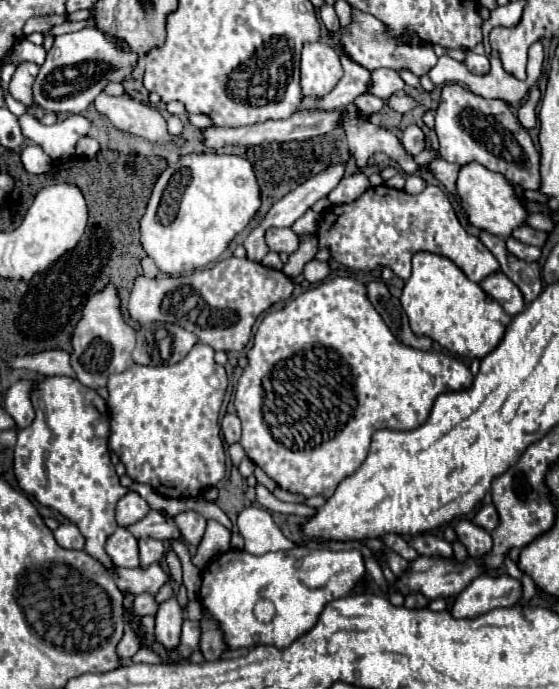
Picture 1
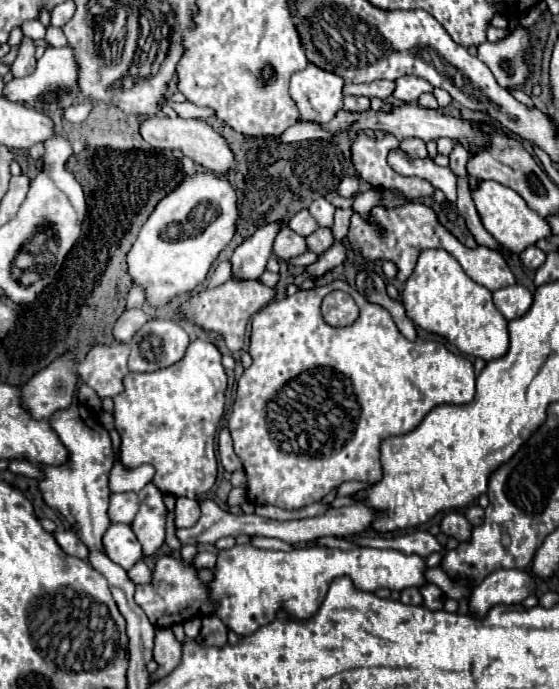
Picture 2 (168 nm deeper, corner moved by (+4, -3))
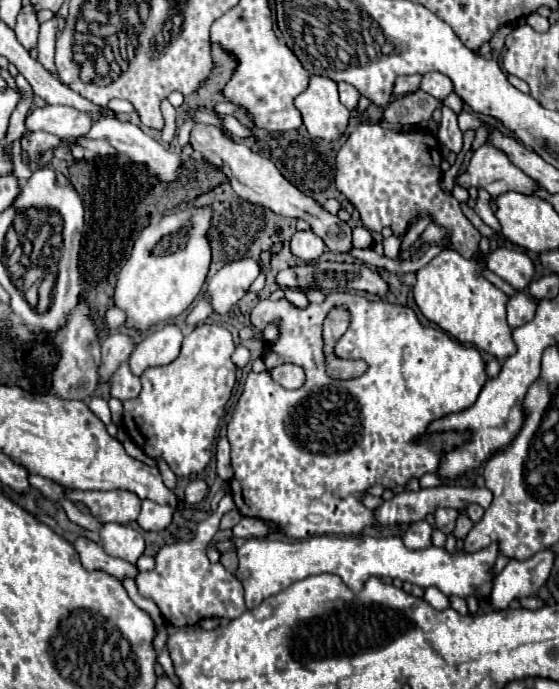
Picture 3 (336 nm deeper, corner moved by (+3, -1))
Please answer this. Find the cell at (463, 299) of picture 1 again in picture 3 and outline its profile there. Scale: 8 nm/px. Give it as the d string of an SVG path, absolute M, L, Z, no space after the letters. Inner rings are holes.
M444 249L430 263L416 271L416 283L412 291L420 313L460 343L474 345L476 349L486 351L500 361L516 353L512 329L506 323L508 297L482 277L476 259L464 259L454 249Z

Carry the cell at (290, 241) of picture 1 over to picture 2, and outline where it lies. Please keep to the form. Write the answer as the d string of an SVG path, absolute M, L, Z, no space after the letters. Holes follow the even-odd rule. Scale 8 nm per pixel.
M283 227L283 229L277 233L273 251L275 251L275 255L281 257L281 259L291 259L291 257L299 257L299 255L307 253L307 243L305 243L305 237L297 235L297 233L291 231L289 227Z

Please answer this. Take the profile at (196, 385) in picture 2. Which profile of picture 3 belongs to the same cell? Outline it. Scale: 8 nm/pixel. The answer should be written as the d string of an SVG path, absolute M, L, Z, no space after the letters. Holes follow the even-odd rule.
M202 323L196 325L196 329L184 337L182 351L176 361L164 367L150 367L146 369L142 379L142 391L136 399L124 401L124 415L122 415L122 427L128 433L128 437L152 459L162 459L168 463L168 467L176 473L176 477L196 477L204 473L212 459L212 443L214 435L220 423L220 417L224 415L224 405L230 399L232 387L234 387L234 375L236 365L230 361L230 355L234 351L234 341L228 329L216 325L216 323Z

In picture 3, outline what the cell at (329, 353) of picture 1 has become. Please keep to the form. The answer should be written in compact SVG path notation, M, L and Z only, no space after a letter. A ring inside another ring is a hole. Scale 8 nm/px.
M328 293L322 303L308 303L304 309L296 307L286 297L278 301L262 299L252 309L250 323L256 331L264 331L268 325L278 325L278 339L264 343L262 347L266 367L272 369L282 363L294 363L304 369L306 381L296 391L278 385L270 373L250 371L244 381L244 391L236 403L232 421L228 423L234 469L230 491L242 515L276 521L292 539L308 539L314 535L356 535L374 523L372 511L358 501L370 485L378 483L390 489L394 485L406 485L410 479L424 473L434 473L440 453L466 439L458 433L442 433L434 435L430 441L414 443L428 429L430 421L474 405L488 377L484 373L484 359L476 347L466 347L454 341L442 329L422 327L410 307L368 301L358 293ZM336 305L346 307L352 313L352 319L348 331L336 341L334 355L338 359L366 361L368 369L360 377L332 379L326 373L322 321Z

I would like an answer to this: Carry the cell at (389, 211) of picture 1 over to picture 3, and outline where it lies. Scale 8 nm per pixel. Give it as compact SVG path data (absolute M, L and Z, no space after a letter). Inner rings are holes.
M498 247L498 249L490 251L486 261L488 261L490 271L494 271L500 279L510 283L518 291L526 289L526 285L532 279L532 273L534 273L534 263L522 251Z

